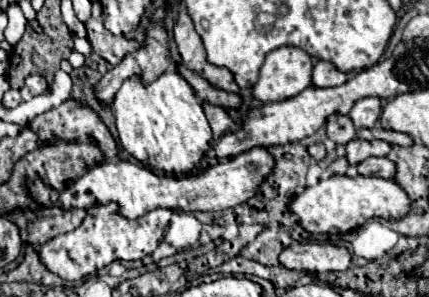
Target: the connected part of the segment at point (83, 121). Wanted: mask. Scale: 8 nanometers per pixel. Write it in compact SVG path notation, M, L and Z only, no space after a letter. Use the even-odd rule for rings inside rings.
M71 99L47 113L37 115L31 121L31 129L49 143L57 143L57 139L83 143L89 135L93 135L99 141L99 149L105 153L107 161L115 161L117 143L113 141L109 129L101 123L97 113Z

